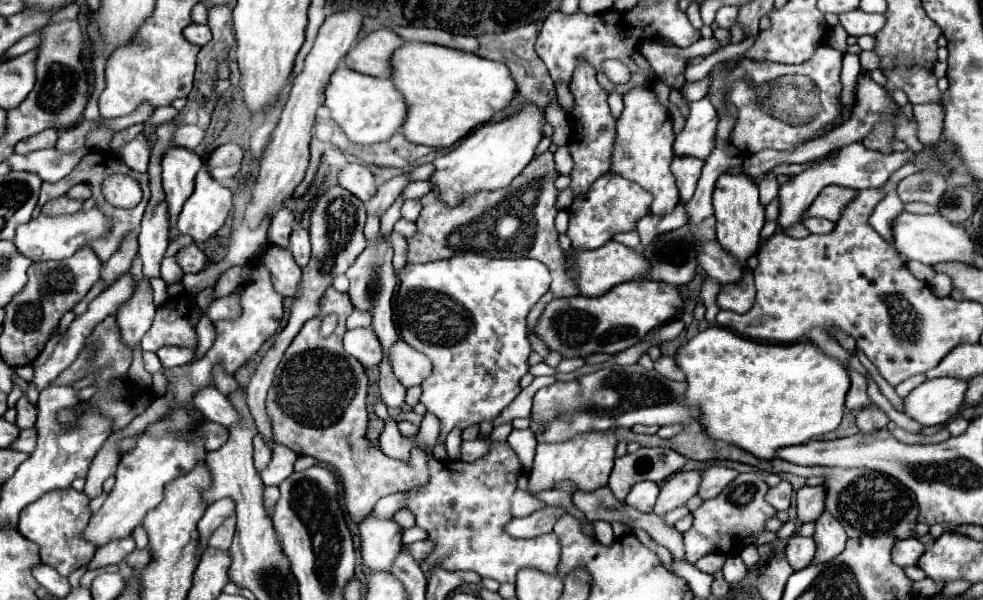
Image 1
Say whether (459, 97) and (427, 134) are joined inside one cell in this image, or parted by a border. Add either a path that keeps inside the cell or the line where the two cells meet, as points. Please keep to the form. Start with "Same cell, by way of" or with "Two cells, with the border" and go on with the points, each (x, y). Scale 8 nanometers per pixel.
Same cell, by way of (438, 111)

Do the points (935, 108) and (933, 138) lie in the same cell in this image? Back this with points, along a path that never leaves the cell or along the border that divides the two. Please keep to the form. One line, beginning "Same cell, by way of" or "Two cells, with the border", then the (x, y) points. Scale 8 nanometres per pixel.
Same cell, by way of (936, 123)

